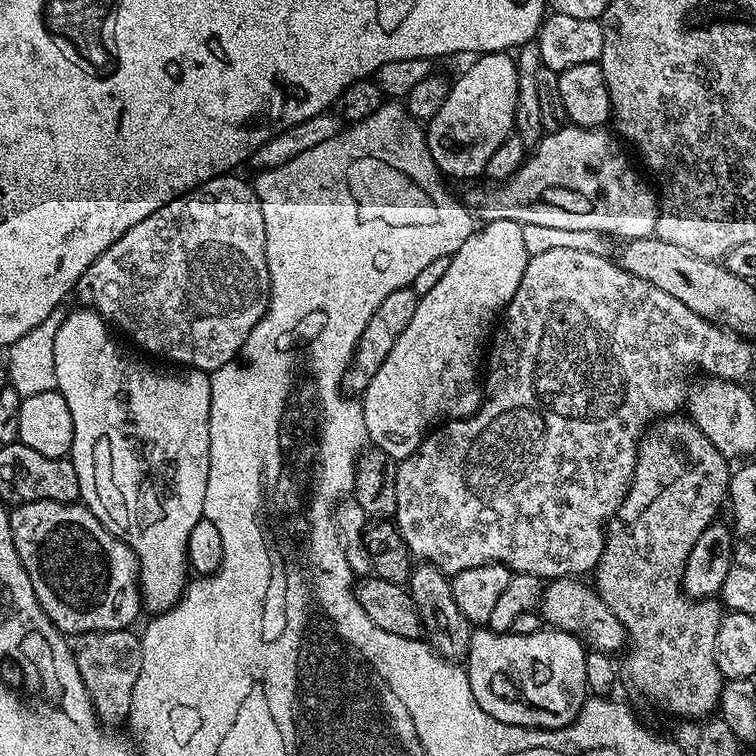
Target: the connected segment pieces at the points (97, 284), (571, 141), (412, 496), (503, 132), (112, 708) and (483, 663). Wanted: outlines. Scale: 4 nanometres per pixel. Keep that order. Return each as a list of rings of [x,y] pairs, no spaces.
[[[225,174],[216,176],[213,180],[206,181],[194,191],[180,196],[174,202],[162,206],[162,210],[154,210],[150,218],[142,218],[138,226],[130,226],[114,246],[110,246],[100,255],[92,265],[78,278],[74,289],[75,299],[80,299],[79,303],[83,307],[95,310],[100,317],[108,321],[109,325],[117,333],[125,332],[134,343],[140,348],[145,348],[149,352],[147,355],[161,356],[161,361],[171,362],[176,366],[185,368],[197,368],[206,373],[214,373],[226,362],[236,359],[244,351],[246,338],[250,338],[250,330],[258,326],[258,322],[264,316],[264,311],[268,309],[270,303],[270,285],[268,283],[268,263],[264,257],[264,247],[266,246],[266,222],[262,222],[262,206],[256,197],[255,187],[244,180],[239,180],[236,174]]]
[[[565,126],[559,128],[557,132],[549,132],[545,134],[535,148],[527,153],[526,159],[522,167],[517,170],[513,176],[506,182],[497,183],[495,186],[488,186],[492,188],[472,188],[466,195],[466,203],[469,209],[474,210],[481,216],[481,221],[487,222],[490,220],[513,220],[519,224],[527,226],[529,229],[534,226],[554,226],[558,230],[590,230],[591,232],[602,232],[609,238],[617,238],[616,236],[624,236],[625,241],[637,240],[638,238],[646,238],[653,235],[656,230],[656,213],[658,211],[658,196],[650,187],[649,181],[636,173],[636,168],[630,161],[624,157],[626,152],[625,145],[611,131],[604,128],[578,128],[575,126]]]
[[[545,250],[542,254],[538,254],[537,256],[529,255],[526,274],[522,274],[522,282],[518,282],[518,290],[514,290],[514,298],[508,303],[508,307],[504,309],[502,319],[499,321],[498,327],[491,337],[490,347],[486,352],[486,379],[482,384],[482,403],[480,409],[472,413],[472,415],[464,417],[463,420],[449,420],[441,423],[439,426],[433,427],[431,431],[425,435],[424,440],[418,446],[418,450],[414,450],[412,456],[407,456],[396,465],[396,493],[398,494],[398,506],[396,507],[394,523],[396,527],[399,528],[402,538],[406,542],[406,546],[411,550],[413,557],[415,557],[417,561],[425,564],[433,564],[439,572],[445,573],[449,577],[457,576],[462,570],[474,570],[474,566],[486,566],[487,564],[505,564],[513,574],[520,573],[522,575],[538,576],[544,582],[557,580],[560,576],[574,576],[580,578],[585,575],[583,572],[591,573],[593,569],[595,569],[596,563],[600,560],[600,555],[604,549],[604,538],[608,521],[615,516],[620,508],[621,502],[624,500],[624,495],[628,492],[628,487],[632,481],[632,475],[636,469],[636,452],[640,448],[641,436],[648,431],[650,425],[657,418],[679,413],[681,409],[685,407],[686,397],[690,391],[688,372],[694,371],[695,368],[700,372],[704,372],[700,374],[703,374],[708,378],[731,380],[733,382],[747,381],[747,376],[752,372],[752,348],[744,340],[747,339],[745,339],[741,333],[731,332],[729,328],[722,328],[714,321],[707,320],[698,314],[694,314],[694,310],[690,310],[690,306],[682,306],[682,302],[678,302],[678,298],[673,298],[672,295],[666,294],[666,290],[658,290],[658,286],[654,286],[642,278],[634,278],[634,274],[622,270],[619,263],[608,256],[590,254],[586,250]]]
[[[507,51],[485,52],[477,55],[476,60],[457,80],[453,79],[446,102],[432,120],[427,121],[426,135],[428,149],[432,161],[440,168],[445,177],[457,176],[460,180],[468,180],[471,176],[480,176],[486,162],[494,155],[494,150],[506,142],[506,138],[513,135],[516,127],[516,103],[518,102],[518,74],[515,59]]]
[[[132,630],[87,632],[85,636],[77,636],[74,640],[78,674],[82,674],[82,682],[86,686],[86,694],[90,694],[96,717],[105,726],[123,725],[130,714],[130,701],[134,698],[134,682],[138,682],[138,674],[142,670],[140,636],[134,633],[135,631]]]
[[[541,630],[525,636],[490,639],[492,640],[473,638],[468,647],[468,655],[466,657],[466,671],[470,682],[470,690],[474,690],[474,698],[478,702],[478,706],[482,706],[482,710],[486,710],[486,714],[490,714],[490,718],[498,718],[498,722],[506,722],[507,724],[522,726],[523,728],[565,728],[566,725],[572,724],[578,719],[582,706],[590,698],[586,680],[586,648],[579,636],[559,630]]]

